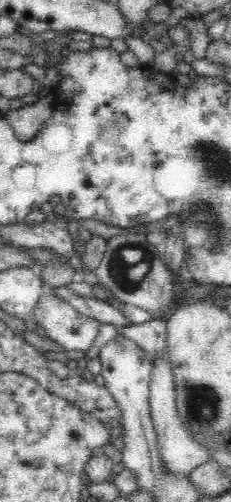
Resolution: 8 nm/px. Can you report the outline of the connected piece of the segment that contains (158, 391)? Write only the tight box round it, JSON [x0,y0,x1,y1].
[149,352,210,477]

